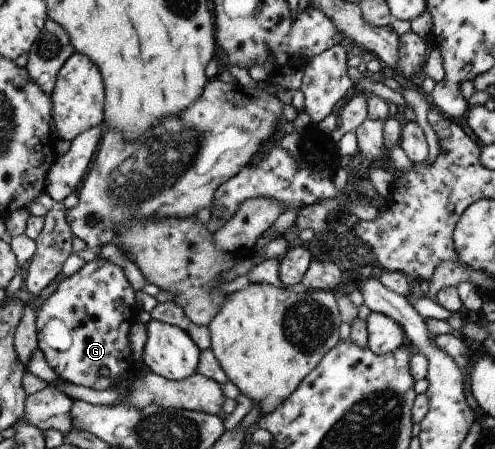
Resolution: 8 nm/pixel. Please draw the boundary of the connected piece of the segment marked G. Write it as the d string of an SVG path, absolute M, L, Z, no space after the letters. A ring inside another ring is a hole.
M98 258L89 261L80 271L62 280L58 289L49 298L43 301L43 304L36 310L36 313L33 314L33 320L39 331L39 349L44 352L44 357L48 365L53 367L54 371L56 371L63 380L73 385L96 388L97 390L110 389L112 388L111 385L119 380L119 377L123 374L122 371L126 372L128 363L134 363L132 349L130 349L130 341L128 341L128 339L130 339L130 325L132 325L132 322L138 322L138 315L140 315L140 310L136 307L138 301L136 301L136 293L134 293L134 291L135 289L128 279L125 269L122 269L122 266L116 265L106 258Z

